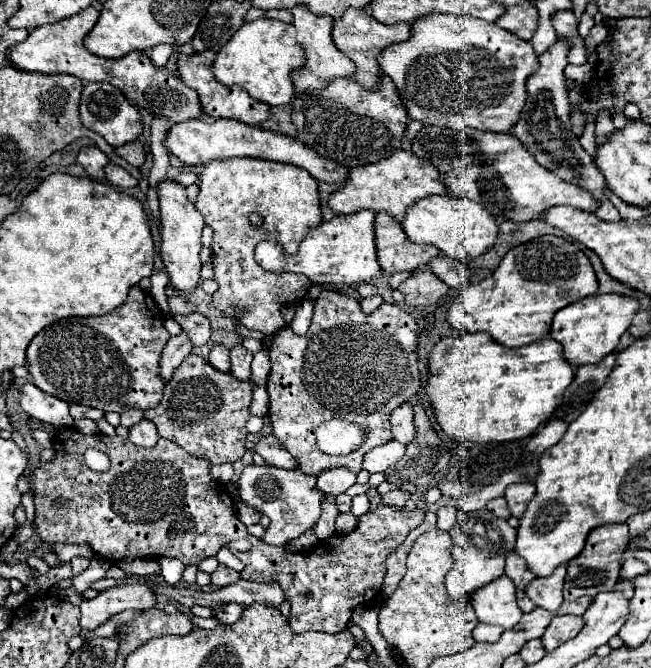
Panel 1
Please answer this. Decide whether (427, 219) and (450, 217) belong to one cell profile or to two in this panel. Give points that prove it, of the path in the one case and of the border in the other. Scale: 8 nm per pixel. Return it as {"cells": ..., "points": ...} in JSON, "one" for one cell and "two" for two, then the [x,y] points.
{"cells":"one","points":[[438,223]]}

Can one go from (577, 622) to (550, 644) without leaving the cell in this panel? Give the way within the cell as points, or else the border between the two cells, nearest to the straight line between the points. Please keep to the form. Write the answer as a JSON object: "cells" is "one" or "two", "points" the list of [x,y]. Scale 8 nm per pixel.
{"cells":"one","points":[[548,637]]}

